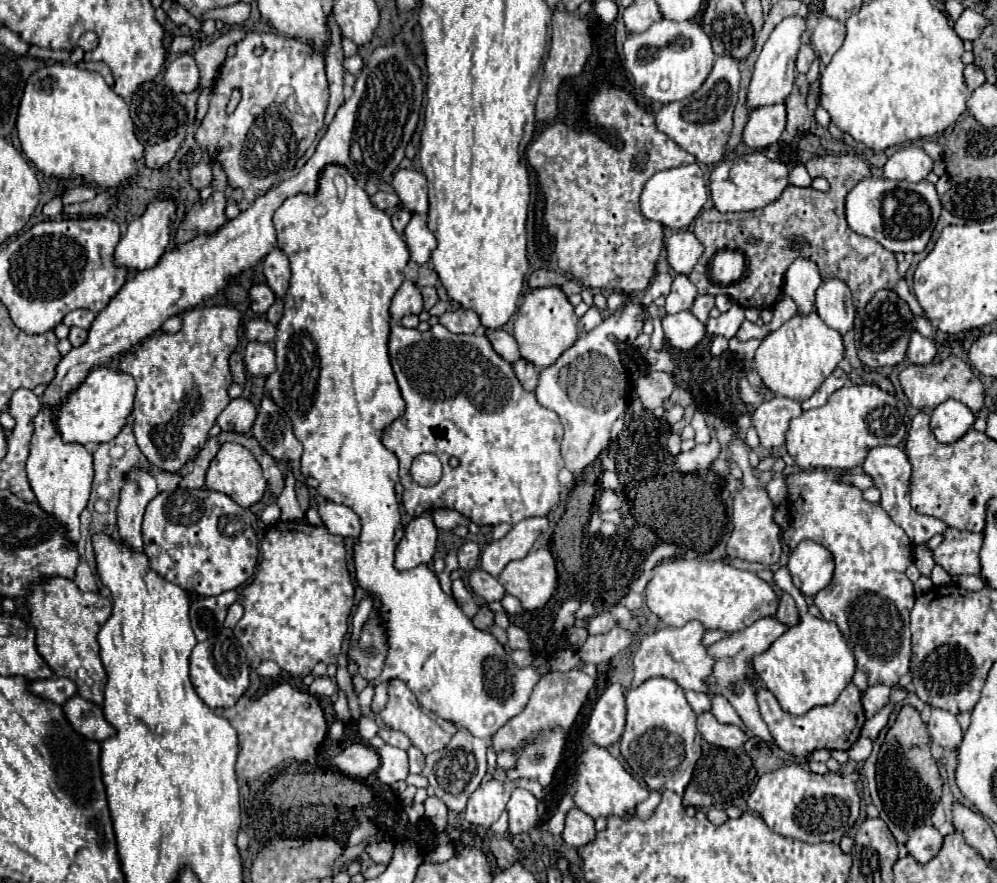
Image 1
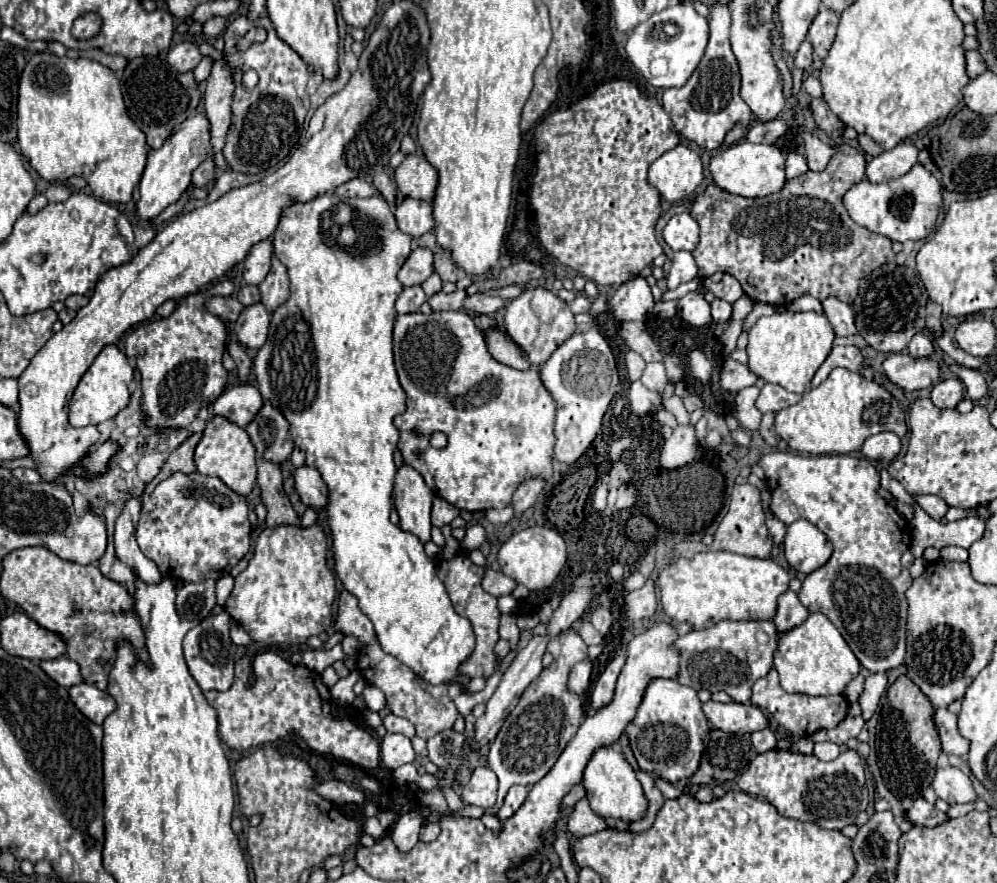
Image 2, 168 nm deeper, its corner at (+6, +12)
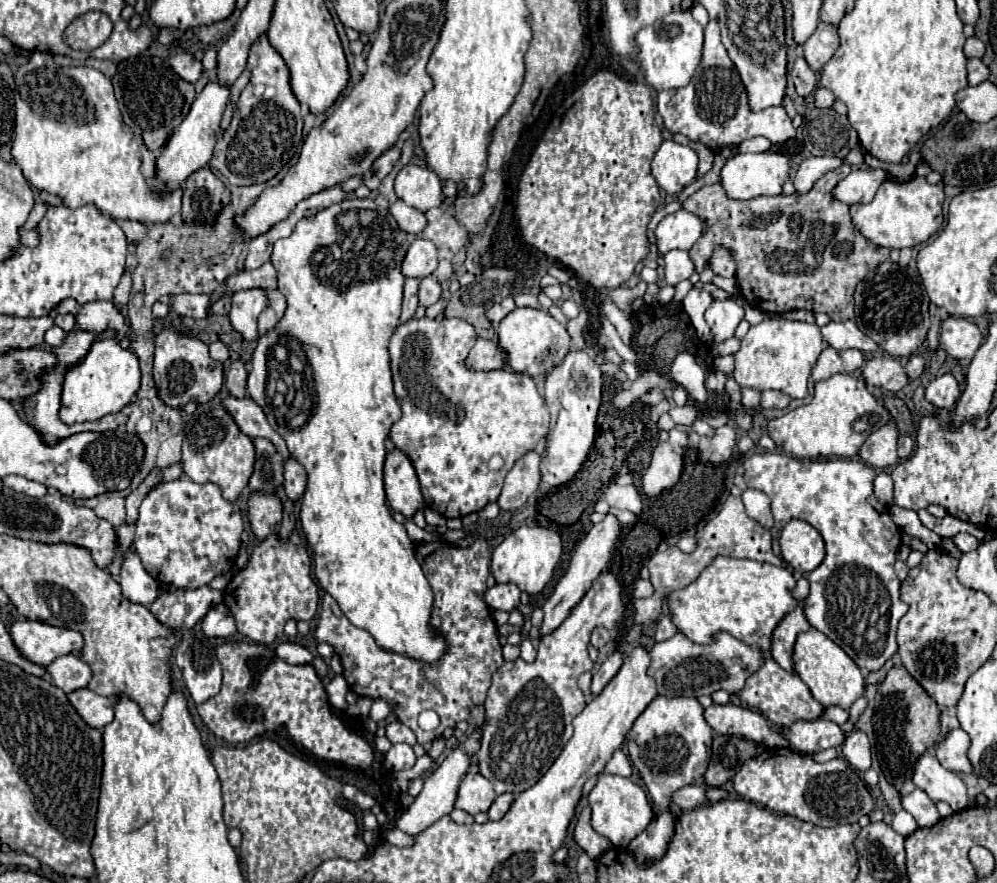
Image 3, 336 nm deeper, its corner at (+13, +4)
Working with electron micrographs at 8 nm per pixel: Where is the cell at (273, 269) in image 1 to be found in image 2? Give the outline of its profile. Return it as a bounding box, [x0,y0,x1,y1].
[258,255,290,311]

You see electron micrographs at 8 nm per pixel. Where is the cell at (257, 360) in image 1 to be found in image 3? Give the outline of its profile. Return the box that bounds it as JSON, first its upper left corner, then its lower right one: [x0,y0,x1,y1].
[229,287,267,341]

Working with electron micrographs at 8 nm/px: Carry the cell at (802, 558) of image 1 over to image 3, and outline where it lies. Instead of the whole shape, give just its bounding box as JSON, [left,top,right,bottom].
[779,519,825,573]

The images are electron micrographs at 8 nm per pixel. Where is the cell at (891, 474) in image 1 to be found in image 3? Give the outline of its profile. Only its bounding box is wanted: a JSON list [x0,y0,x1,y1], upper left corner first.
[859,419,897,469]

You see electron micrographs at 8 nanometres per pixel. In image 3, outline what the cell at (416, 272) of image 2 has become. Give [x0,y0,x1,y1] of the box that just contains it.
[403,239,439,277]

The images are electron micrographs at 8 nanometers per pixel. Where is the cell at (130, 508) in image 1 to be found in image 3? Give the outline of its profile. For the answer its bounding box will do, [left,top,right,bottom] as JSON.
[119,551,159,605]

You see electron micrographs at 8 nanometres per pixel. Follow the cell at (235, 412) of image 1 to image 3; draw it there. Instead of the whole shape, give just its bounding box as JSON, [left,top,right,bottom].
[223,397,289,459]

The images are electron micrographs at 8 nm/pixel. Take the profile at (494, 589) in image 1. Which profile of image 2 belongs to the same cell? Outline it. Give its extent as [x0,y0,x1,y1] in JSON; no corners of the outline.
[482,567,516,597]

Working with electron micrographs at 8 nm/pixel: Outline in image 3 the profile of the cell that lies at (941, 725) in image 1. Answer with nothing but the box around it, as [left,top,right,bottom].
[937,727,973,773]

